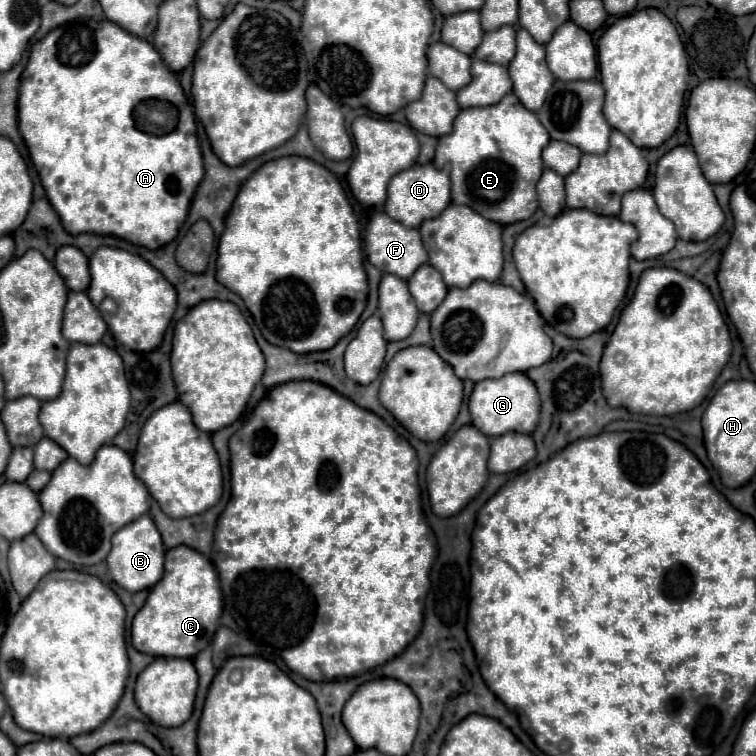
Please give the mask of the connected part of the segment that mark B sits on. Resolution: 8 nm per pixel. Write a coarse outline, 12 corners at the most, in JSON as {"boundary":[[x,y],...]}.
{"boundary":[[149,514],[111,540],[111,578],[129,592],[163,576],[159,530]]}

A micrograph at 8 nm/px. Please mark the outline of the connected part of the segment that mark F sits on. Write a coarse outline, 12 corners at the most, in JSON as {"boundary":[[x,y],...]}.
{"boundary":[[375,212],[365,230],[367,260],[407,280],[423,262],[417,228]]}

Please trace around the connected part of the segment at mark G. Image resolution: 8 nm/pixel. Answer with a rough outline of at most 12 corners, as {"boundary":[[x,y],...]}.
{"boundary":[[523,374],[477,382],[471,422],[487,436],[531,434],[539,394]]}

